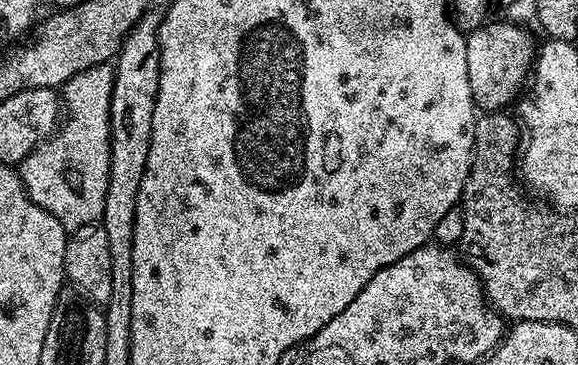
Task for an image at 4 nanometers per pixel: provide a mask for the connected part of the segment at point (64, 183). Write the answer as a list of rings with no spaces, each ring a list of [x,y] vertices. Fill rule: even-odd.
[[[96,64],[94,68],[87,68],[83,72],[76,74],[72,80],[67,81],[61,89],[61,100],[65,105],[65,119],[60,123],[55,135],[48,138],[43,144],[36,146],[17,168],[19,175],[23,177],[23,185],[29,194],[29,198],[33,198],[33,202],[37,202],[37,206],[41,206],[46,212],[53,214],[53,218],[57,218],[57,222],[61,222],[63,227],[68,230],[83,230],[88,226],[94,225],[105,210],[105,194],[106,187],[109,186],[110,172],[111,95],[113,94],[114,78],[114,71],[107,64]]]

